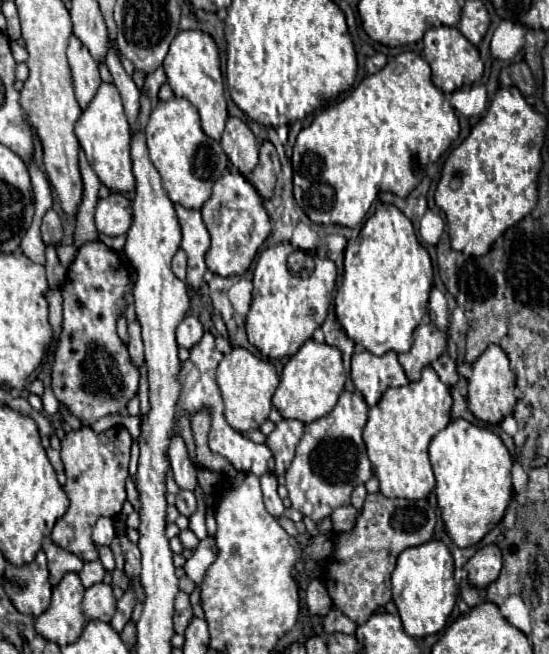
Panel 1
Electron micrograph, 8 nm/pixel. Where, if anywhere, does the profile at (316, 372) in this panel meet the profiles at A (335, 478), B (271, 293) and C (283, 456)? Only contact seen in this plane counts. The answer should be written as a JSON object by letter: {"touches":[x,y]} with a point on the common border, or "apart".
{"A":{"touches":[328,413]},"B":{"touches":[297,350]},"C":{"touches":[294,419]}}

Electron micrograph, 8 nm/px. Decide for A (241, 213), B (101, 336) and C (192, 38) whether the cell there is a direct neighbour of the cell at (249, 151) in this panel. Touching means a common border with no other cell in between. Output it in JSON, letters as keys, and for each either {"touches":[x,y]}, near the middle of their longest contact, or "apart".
{"A":{"touches":[241,173]},"B":"apart","C":{"touches":[224,129]}}

